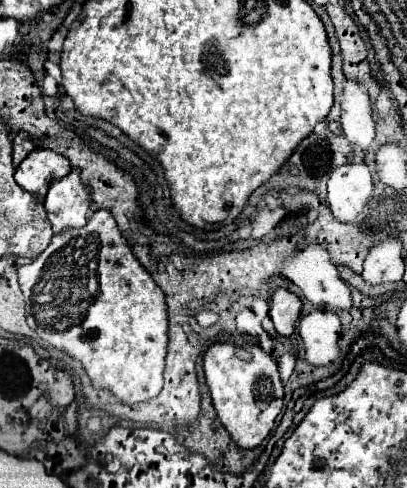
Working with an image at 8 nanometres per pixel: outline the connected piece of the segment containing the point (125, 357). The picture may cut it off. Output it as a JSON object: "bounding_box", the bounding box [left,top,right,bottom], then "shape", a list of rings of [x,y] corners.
{"bounding_box":[19,210,169,404],"shape":[[[109,210],[93,212],[83,228],[63,230],[63,234],[53,236],[45,252],[19,268],[19,284],[25,296],[27,324],[41,340],[79,360],[95,388],[111,390],[125,404],[137,404],[161,392],[169,342],[165,294],[135,258]]]}

